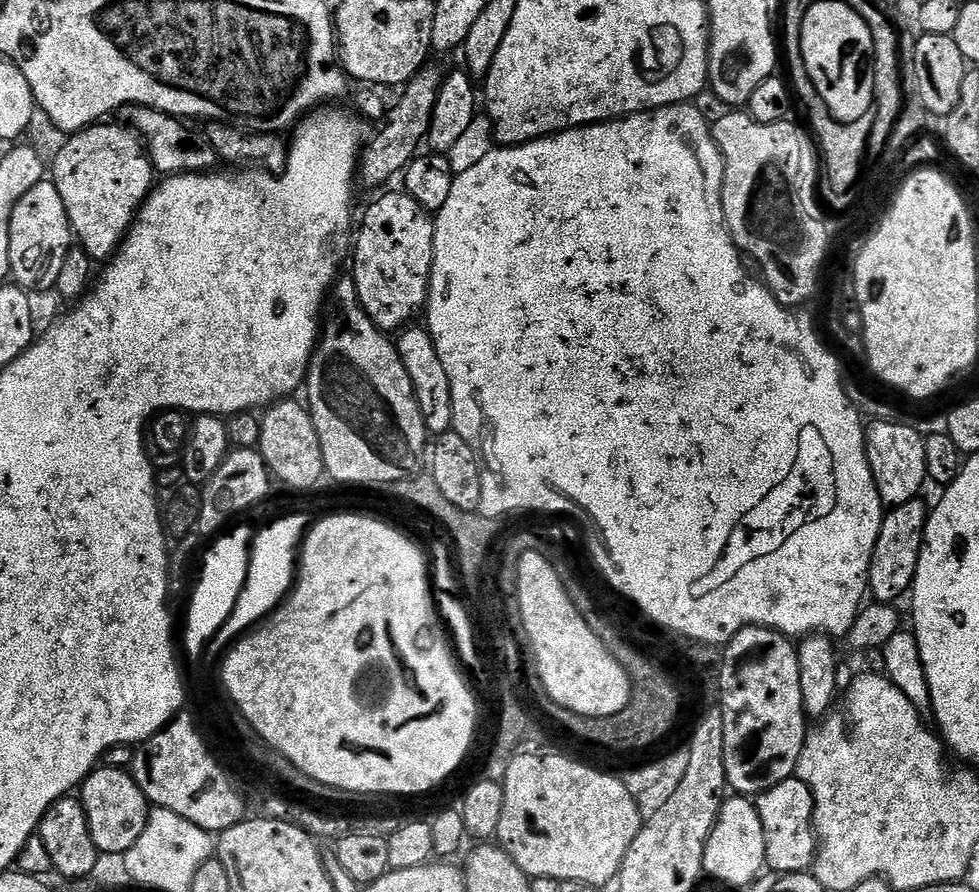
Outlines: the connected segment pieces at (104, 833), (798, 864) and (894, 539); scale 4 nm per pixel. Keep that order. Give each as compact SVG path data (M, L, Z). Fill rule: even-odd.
M97 767L82 785L82 803L88 813L88 827L94 840L100 843L99 851L110 855L129 852L148 825L150 807L149 793L140 789L140 784L128 772L120 768Z
M793 778L786 782L778 782L768 792L759 797L758 807L762 826L768 839L768 864L777 874L803 872L809 866L812 855L818 852L816 835L817 793L801 778Z
M917 498L893 507L884 517L880 537L873 554L872 568L869 570L868 586L873 601L891 604L899 601L899 596L911 589L919 568L922 537L929 524L930 508Z

